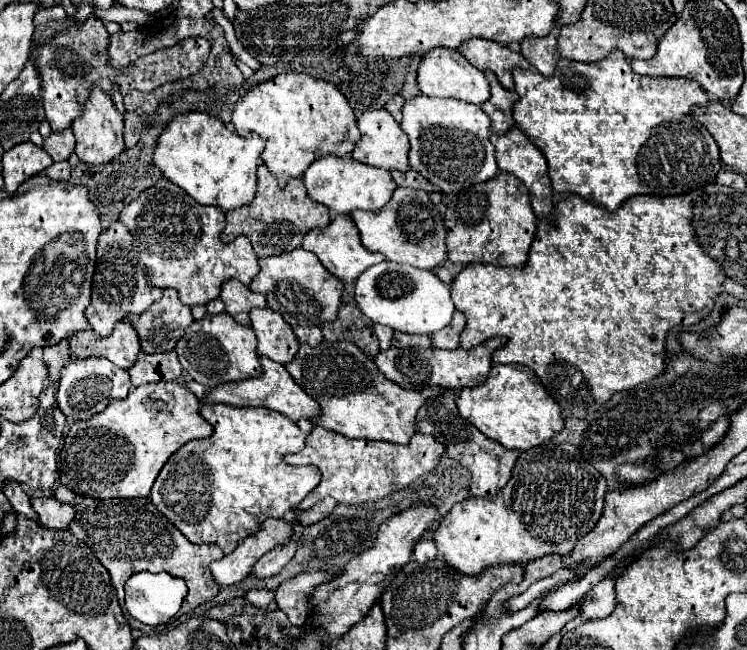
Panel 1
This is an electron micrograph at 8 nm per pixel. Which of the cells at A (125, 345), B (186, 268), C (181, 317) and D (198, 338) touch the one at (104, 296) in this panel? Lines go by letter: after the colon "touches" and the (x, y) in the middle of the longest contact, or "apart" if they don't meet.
A: touches (110, 334)
B: touches (138, 257)
C: touches (147, 309)
D: apart

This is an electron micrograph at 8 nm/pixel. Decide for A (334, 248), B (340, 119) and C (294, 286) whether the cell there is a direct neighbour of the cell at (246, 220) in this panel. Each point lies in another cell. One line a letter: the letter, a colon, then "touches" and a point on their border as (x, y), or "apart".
A: touches (316, 228)
B: touches (276, 178)
C: touches (281, 253)

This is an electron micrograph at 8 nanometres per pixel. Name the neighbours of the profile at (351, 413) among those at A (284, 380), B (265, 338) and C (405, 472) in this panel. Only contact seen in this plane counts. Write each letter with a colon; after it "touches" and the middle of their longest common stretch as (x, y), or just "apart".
A: touches (304, 391)
B: touches (294, 356)
C: touches (363, 438)

